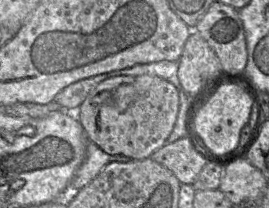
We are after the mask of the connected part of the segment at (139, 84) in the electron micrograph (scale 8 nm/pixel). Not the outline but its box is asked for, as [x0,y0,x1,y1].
[76,76,179,158]

